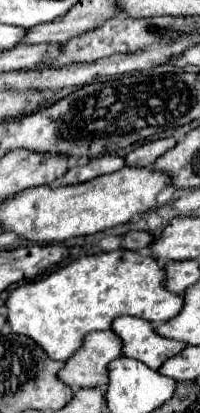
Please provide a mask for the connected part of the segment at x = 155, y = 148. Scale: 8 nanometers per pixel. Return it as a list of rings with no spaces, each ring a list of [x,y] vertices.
[[[159,138],[153,142],[147,142],[133,152],[125,156],[125,166],[135,166],[135,168],[149,168],[161,154],[165,154],[169,148],[173,148],[177,142],[175,138]]]

